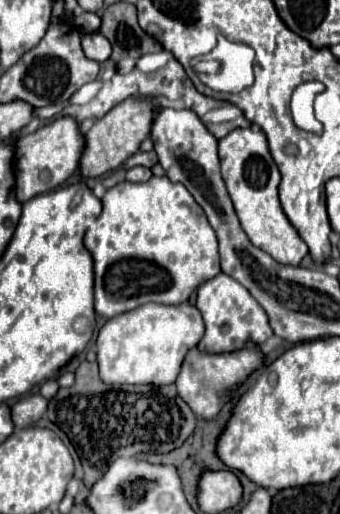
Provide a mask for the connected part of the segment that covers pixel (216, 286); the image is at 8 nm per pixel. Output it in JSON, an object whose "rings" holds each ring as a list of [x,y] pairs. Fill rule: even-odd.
{"rings":[[[225,273],[215,275],[213,279],[205,281],[199,287],[195,305],[201,311],[205,327],[207,327],[205,335],[199,343],[201,351],[213,351],[213,353],[233,351],[233,349],[241,347],[247,339],[253,339],[257,345],[261,345],[273,335],[267,315],[261,309],[261,305],[251,297],[251,293],[241,283],[237,283],[233,277],[229,277]]]}

